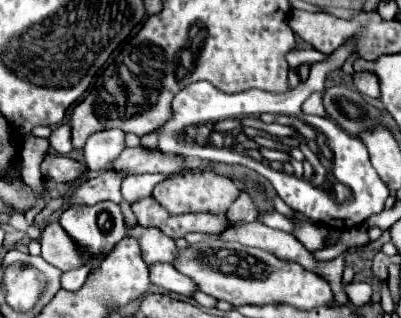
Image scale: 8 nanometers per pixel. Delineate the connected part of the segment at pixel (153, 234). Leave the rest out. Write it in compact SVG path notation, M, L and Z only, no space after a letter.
M134 224L128 228L128 236L138 240L142 258L148 264L150 262L170 262L170 260L174 260L174 252L178 252L174 240L168 238L162 230L154 228L154 226L146 228L146 226Z

